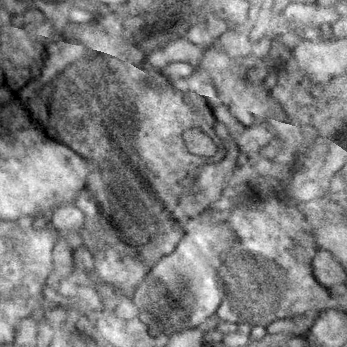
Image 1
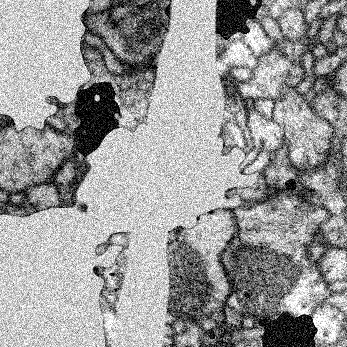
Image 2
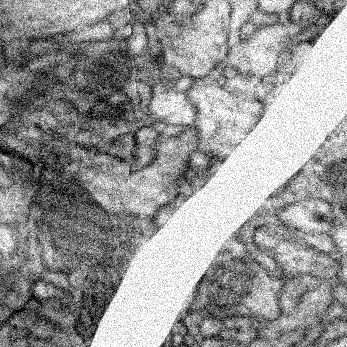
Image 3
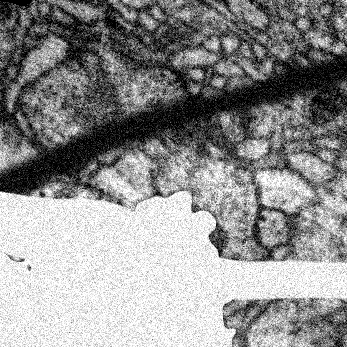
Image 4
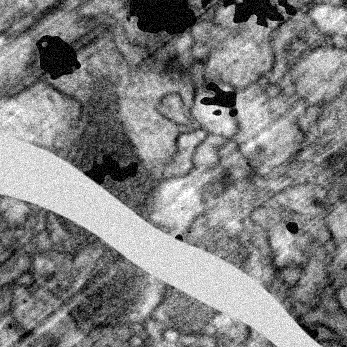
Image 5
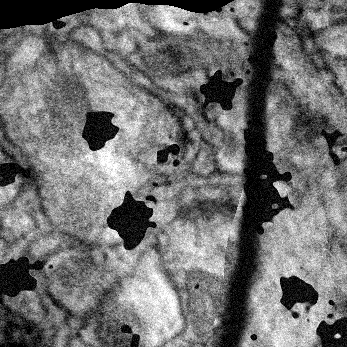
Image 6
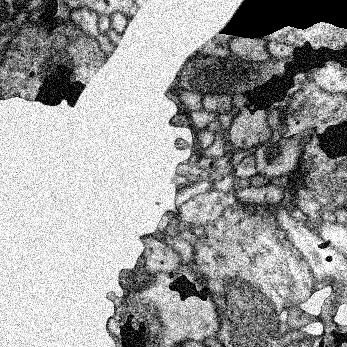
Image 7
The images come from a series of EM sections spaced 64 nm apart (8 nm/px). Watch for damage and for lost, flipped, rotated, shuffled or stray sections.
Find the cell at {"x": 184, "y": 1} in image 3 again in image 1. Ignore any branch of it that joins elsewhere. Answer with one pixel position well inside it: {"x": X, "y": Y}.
{"x": 198, "y": 35}

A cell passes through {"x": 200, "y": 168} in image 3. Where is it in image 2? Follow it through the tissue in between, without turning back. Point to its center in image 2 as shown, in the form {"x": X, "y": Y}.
{"x": 280, "y": 177}

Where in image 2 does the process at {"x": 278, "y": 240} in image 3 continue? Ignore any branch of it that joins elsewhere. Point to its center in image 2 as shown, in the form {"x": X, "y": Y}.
{"x": 334, "y": 261}

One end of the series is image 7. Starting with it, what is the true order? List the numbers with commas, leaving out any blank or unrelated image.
7, 6, 4, 1, 2, 5, 3

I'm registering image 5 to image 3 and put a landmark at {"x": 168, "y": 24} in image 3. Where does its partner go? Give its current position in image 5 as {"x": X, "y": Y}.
{"x": 214, "y": 25}

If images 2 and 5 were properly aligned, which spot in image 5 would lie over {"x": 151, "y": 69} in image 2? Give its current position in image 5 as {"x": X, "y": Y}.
{"x": 163, "y": 54}

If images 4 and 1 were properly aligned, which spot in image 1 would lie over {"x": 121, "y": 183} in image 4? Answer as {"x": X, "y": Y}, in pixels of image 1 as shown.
{"x": 181, "y": 270}

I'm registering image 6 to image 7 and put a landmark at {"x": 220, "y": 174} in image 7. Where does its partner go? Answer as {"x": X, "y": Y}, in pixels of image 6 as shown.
{"x": 175, "y": 171}

